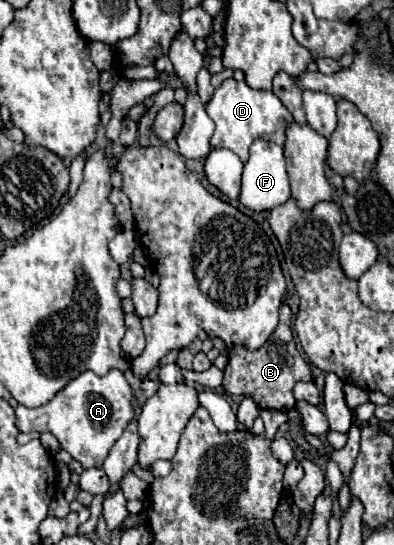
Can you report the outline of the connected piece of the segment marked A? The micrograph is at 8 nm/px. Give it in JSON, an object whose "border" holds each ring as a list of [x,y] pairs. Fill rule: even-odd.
{"border":[[[86,370],[62,388],[48,404],[40,408],[16,408],[16,426],[20,432],[50,432],[60,446],[70,452],[84,468],[100,468],[114,442],[122,436],[136,414],[134,392],[120,370],[110,370],[106,376],[96,376]]]}

